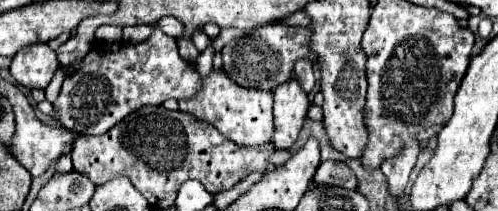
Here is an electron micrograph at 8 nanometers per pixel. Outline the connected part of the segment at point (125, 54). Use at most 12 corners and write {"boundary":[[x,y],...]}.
{"boundary":[[177,39],[89,51],[53,107],[99,135],[145,105],[199,89]]}

